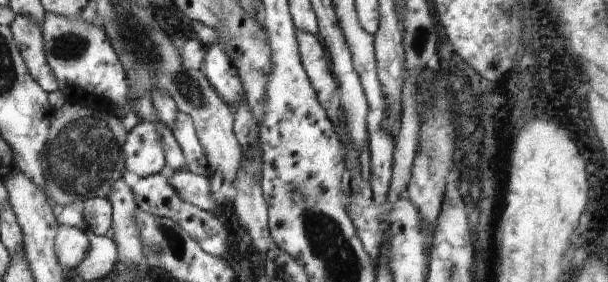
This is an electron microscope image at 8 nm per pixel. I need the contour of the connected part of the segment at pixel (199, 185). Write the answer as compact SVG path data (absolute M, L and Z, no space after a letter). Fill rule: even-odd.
M183 169L174 171L168 180L177 192L179 199L182 199L184 202L210 213L211 210L219 205L219 203L211 199L209 192L210 179L206 177Z

